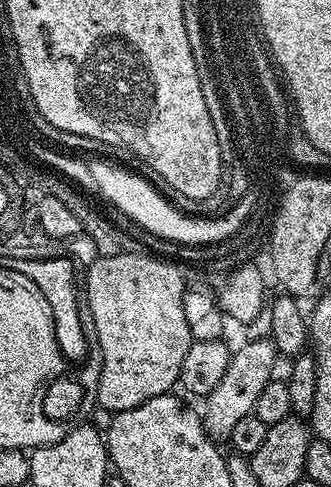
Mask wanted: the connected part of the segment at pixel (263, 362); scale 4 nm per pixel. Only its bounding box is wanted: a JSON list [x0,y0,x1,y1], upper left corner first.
[203,339,279,443]

